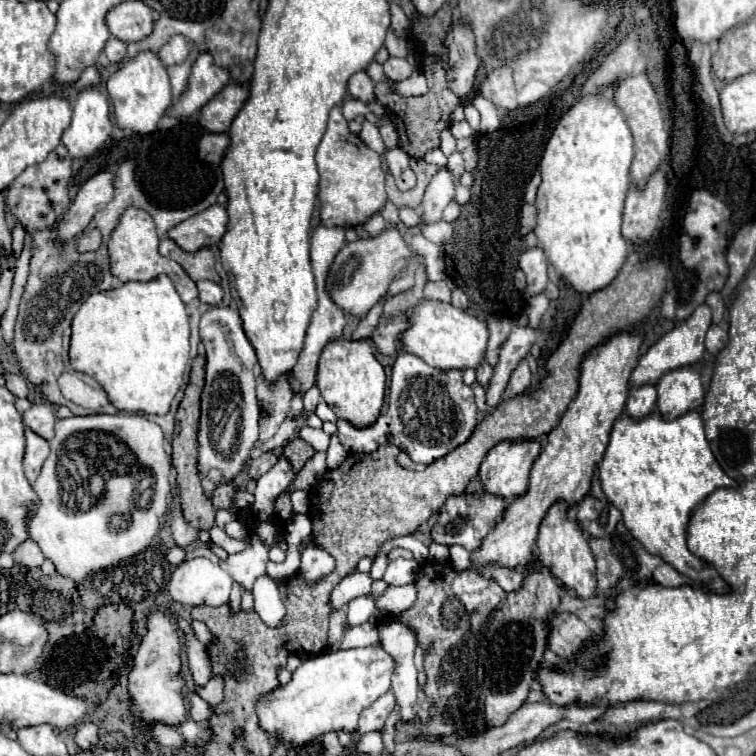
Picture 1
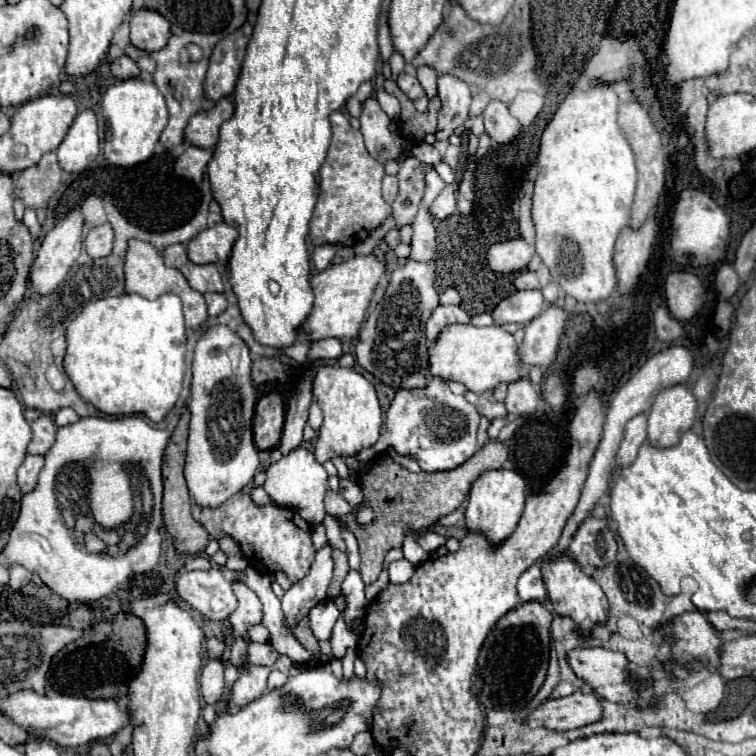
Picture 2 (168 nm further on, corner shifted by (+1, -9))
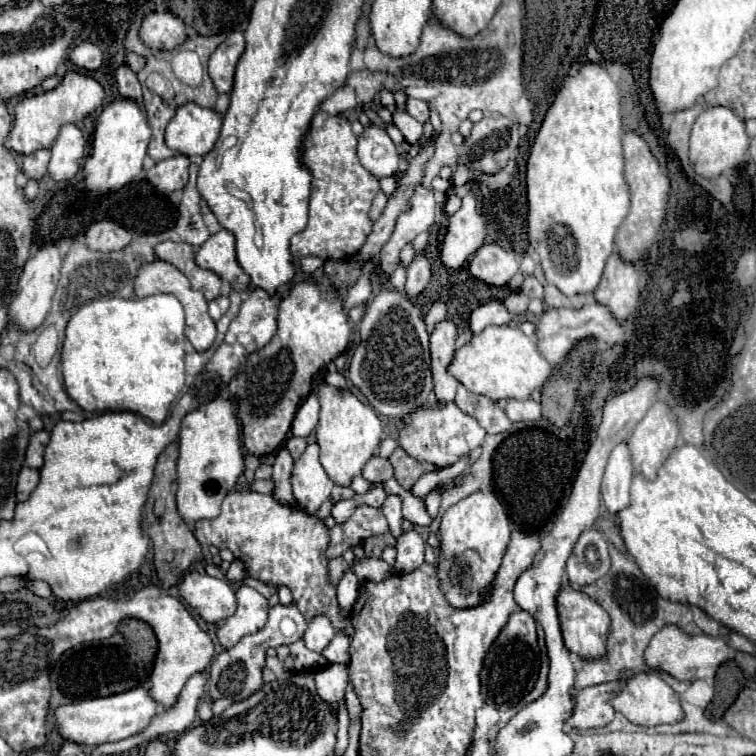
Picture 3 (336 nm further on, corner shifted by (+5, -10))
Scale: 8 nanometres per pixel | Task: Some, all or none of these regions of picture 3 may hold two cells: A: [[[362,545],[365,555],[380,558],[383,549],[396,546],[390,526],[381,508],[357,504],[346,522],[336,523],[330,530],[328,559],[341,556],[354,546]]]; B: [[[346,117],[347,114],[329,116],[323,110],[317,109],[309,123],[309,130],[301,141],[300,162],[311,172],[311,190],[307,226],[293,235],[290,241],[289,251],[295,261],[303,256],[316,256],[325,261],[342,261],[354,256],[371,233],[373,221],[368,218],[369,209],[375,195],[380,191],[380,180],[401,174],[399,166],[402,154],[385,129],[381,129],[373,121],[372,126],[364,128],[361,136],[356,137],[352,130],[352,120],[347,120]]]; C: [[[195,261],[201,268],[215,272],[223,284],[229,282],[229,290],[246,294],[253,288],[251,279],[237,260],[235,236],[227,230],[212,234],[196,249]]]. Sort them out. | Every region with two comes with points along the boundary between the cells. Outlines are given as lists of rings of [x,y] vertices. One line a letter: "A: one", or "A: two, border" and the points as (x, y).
A: two, border (389, 532), (386, 531), (378, 536), (369, 537), (362, 545)
B: two, border (358, 137), (355, 149), (358, 162), (379, 181)
C: one

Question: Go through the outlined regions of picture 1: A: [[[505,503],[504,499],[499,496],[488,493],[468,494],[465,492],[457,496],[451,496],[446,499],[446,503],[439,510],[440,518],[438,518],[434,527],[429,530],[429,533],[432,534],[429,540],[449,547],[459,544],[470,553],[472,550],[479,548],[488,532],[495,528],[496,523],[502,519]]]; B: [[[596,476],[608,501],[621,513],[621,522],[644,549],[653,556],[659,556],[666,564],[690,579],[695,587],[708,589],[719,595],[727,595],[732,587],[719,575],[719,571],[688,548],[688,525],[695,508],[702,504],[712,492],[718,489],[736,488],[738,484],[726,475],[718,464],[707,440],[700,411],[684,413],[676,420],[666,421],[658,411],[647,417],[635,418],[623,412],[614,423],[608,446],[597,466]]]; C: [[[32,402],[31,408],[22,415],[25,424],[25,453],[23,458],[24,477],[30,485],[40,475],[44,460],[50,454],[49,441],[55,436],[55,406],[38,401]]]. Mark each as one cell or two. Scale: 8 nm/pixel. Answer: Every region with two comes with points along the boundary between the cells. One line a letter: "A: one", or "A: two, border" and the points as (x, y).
A: one
B: one
C: two, border (25, 429), (31, 429), (48, 441)

